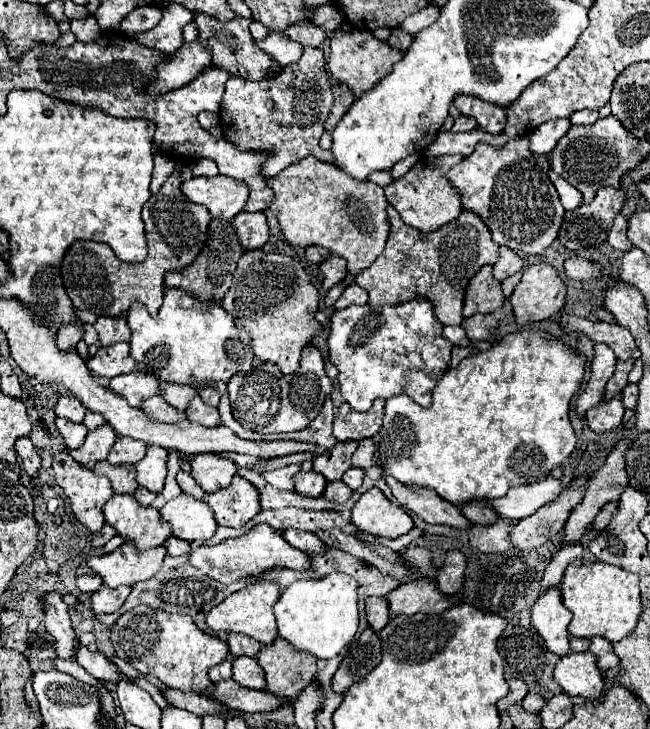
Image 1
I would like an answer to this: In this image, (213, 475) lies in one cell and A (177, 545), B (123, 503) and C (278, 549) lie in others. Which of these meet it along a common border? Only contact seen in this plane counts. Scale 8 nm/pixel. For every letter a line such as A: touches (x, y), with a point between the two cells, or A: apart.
A: apart
B: apart
C: apart

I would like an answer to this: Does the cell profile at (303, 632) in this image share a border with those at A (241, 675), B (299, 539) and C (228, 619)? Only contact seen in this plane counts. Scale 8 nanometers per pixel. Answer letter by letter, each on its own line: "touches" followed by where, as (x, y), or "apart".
A: apart
B: apart
C: touches (274, 613)

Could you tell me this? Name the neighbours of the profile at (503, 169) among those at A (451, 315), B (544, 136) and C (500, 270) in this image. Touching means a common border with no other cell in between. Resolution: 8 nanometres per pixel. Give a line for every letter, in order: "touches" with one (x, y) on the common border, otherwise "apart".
A: touches (483, 223)
B: touches (531, 151)
C: touches (512, 250)

